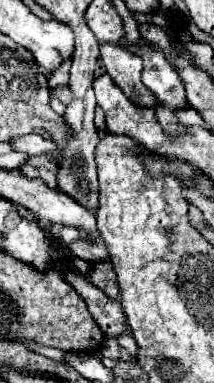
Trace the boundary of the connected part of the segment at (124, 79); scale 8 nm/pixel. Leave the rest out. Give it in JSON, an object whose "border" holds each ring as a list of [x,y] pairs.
{"border":[[[102,43],[100,45],[100,65],[104,65],[104,69],[112,75],[112,79],[118,83],[118,87],[128,95],[132,103],[138,101],[138,105],[142,103],[146,107],[154,107],[156,99],[152,91],[148,91],[144,83],[140,81],[142,59],[138,55],[124,51],[120,45]]]}

